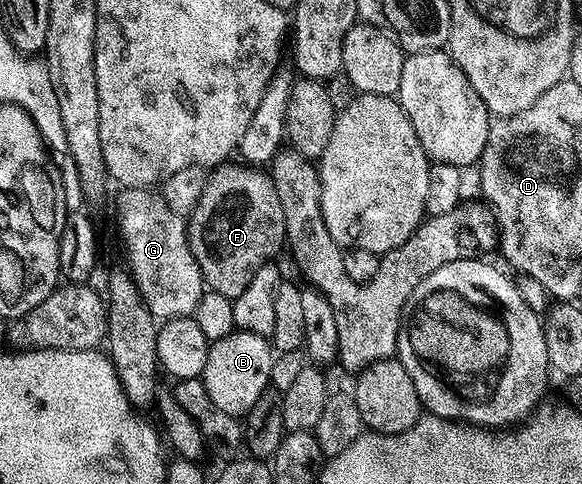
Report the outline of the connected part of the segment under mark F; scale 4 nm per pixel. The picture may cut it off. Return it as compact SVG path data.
M221 164L208 174L208 183L202 192L202 200L198 200L198 208L194 208L192 217L187 219L186 225L188 243L194 252L194 260L198 260L198 268L204 277L205 287L213 294L233 299L242 296L242 292L246 292L246 286L254 280L254 274L263 266L269 265L279 250L285 249L286 239L282 200L278 200L278 192L271 177L263 169L251 164L228 165Z

